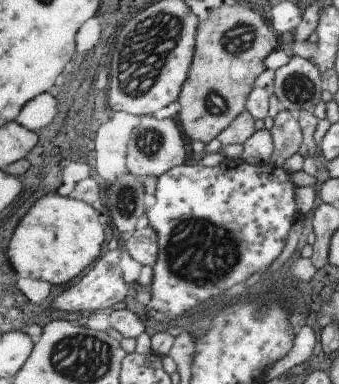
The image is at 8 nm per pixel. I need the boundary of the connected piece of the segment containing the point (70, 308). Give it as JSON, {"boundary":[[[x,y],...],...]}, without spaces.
{"boundary":[[[123,248],[108,250],[96,260],[96,264],[82,276],[80,282],[72,284],[70,288],[66,288],[54,298],[52,308],[54,310],[71,312],[79,312],[81,315],[92,315],[92,310],[108,310],[114,308],[116,304],[120,304],[128,294],[130,294],[130,286],[124,280],[124,272],[122,272],[122,252]]]}

